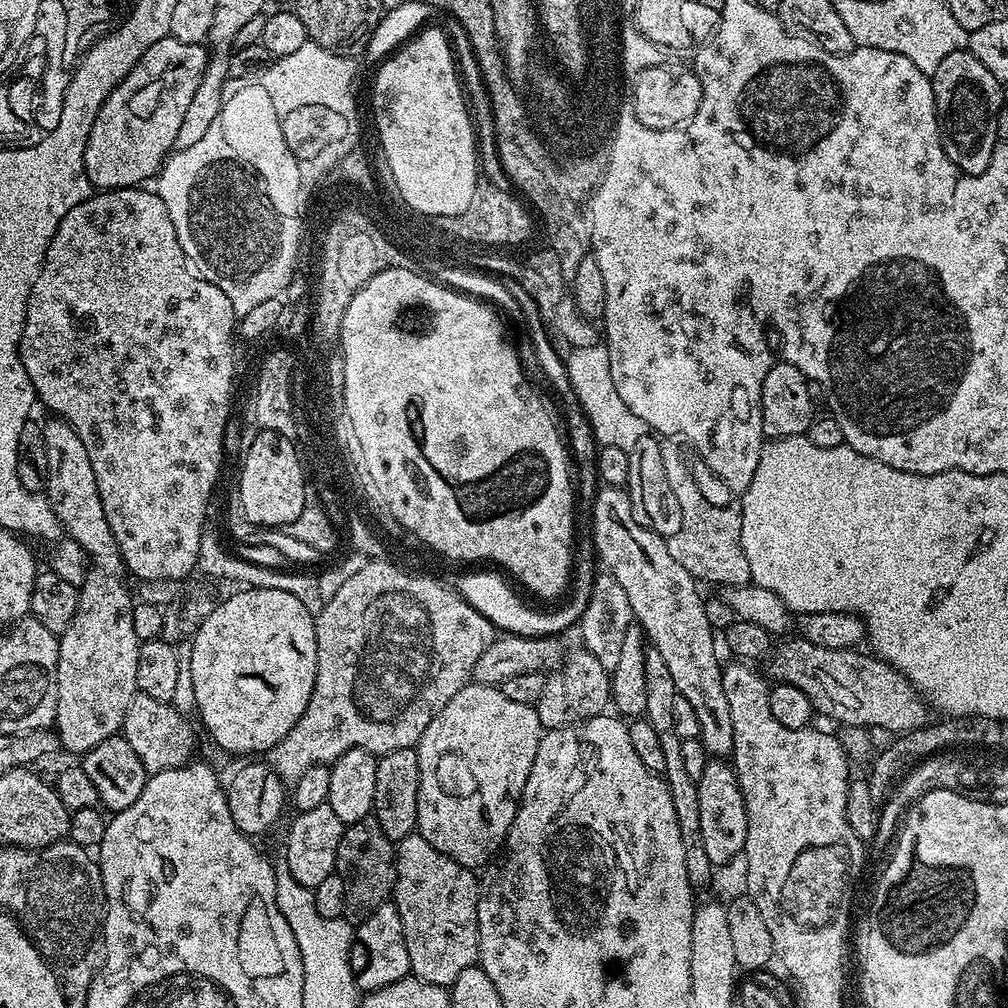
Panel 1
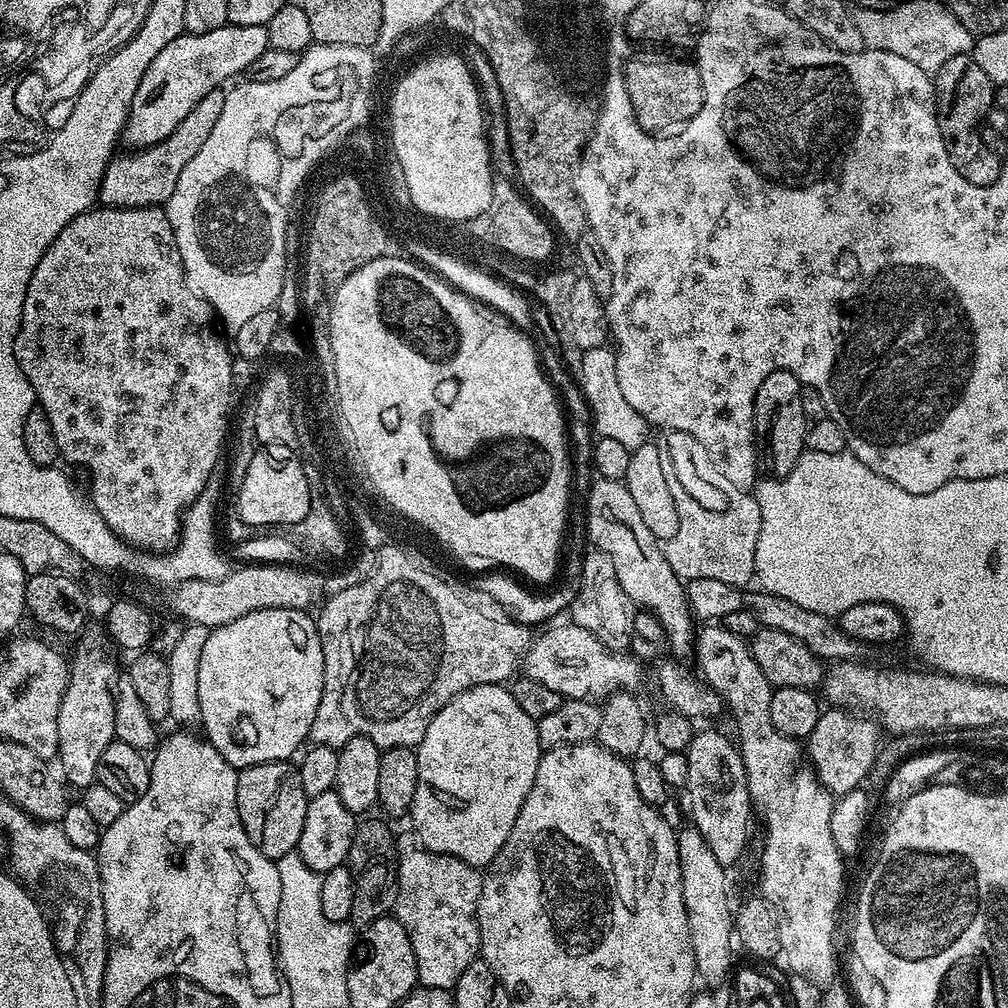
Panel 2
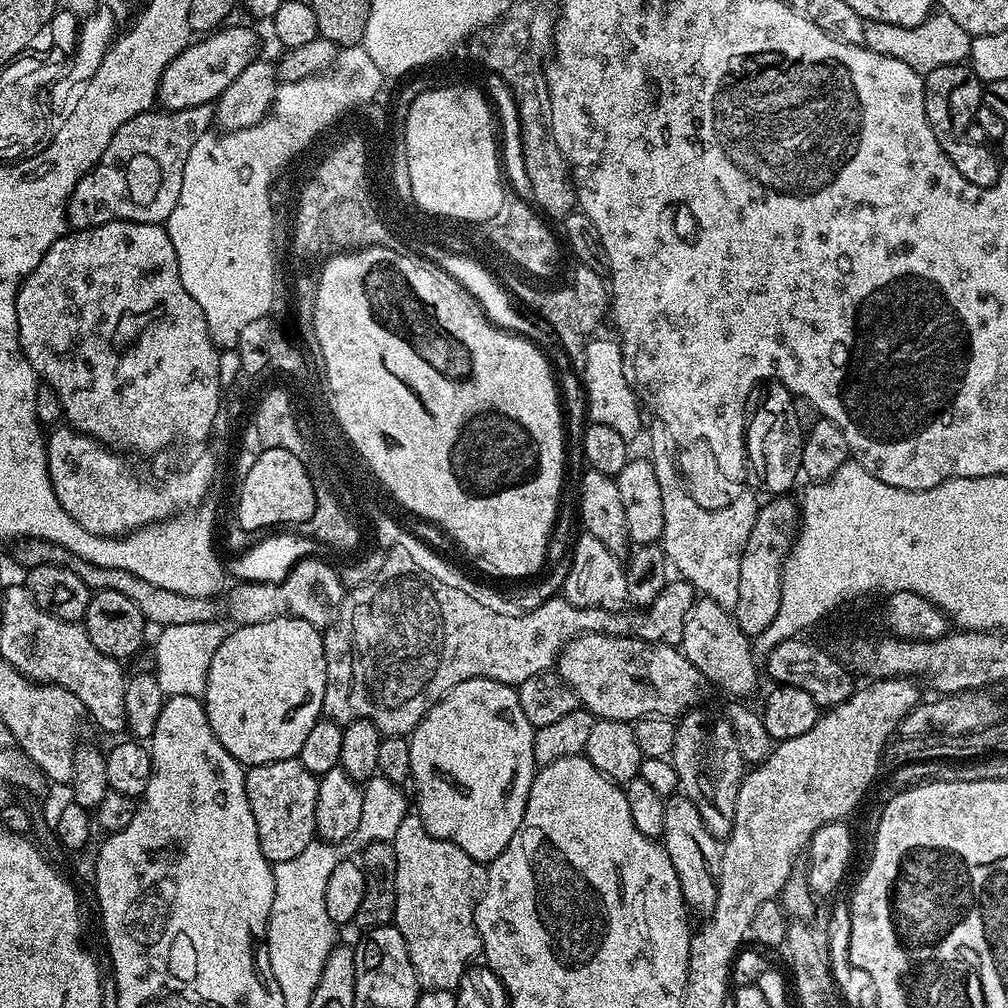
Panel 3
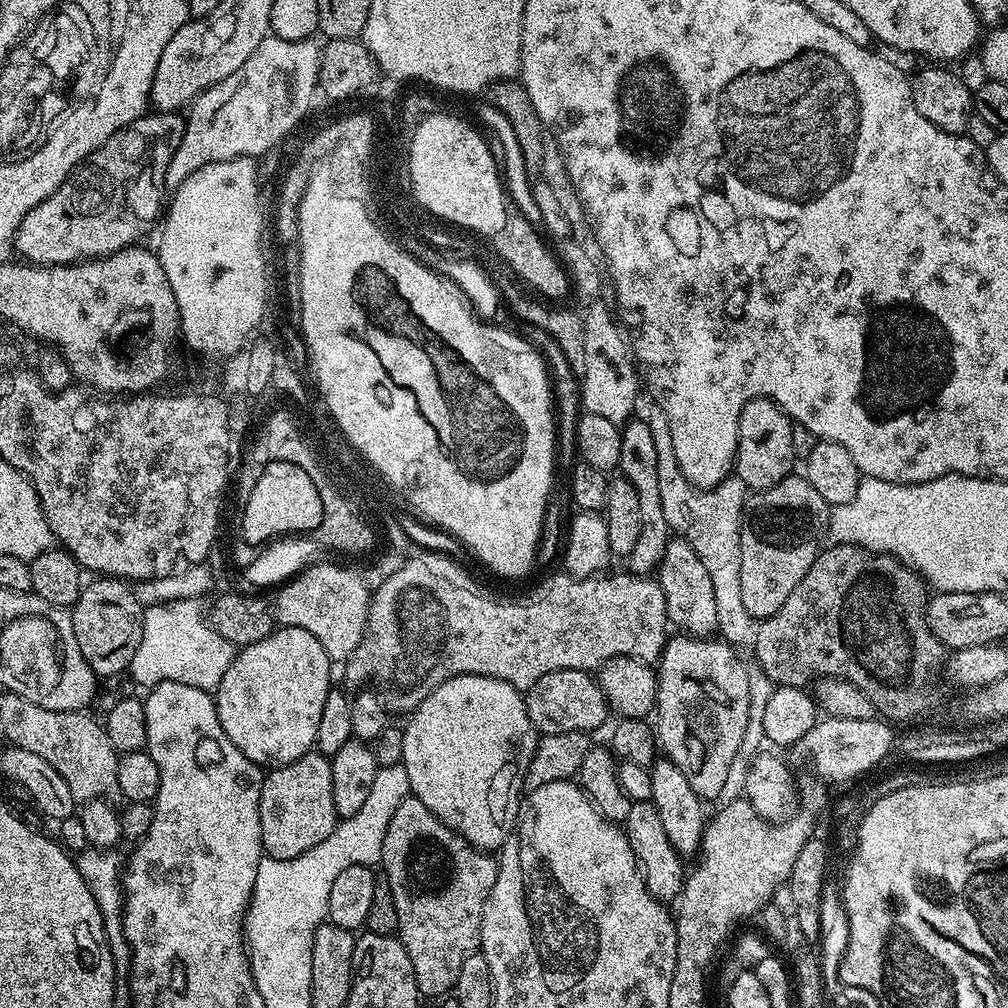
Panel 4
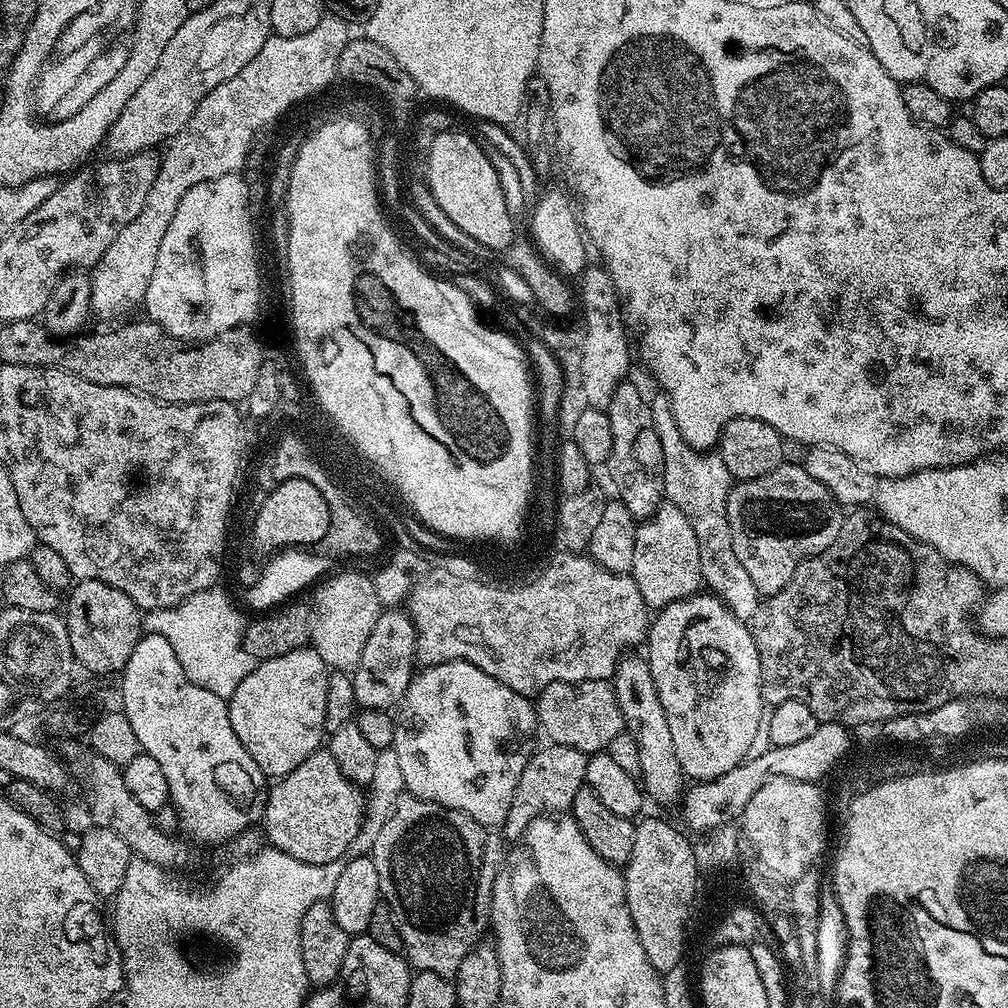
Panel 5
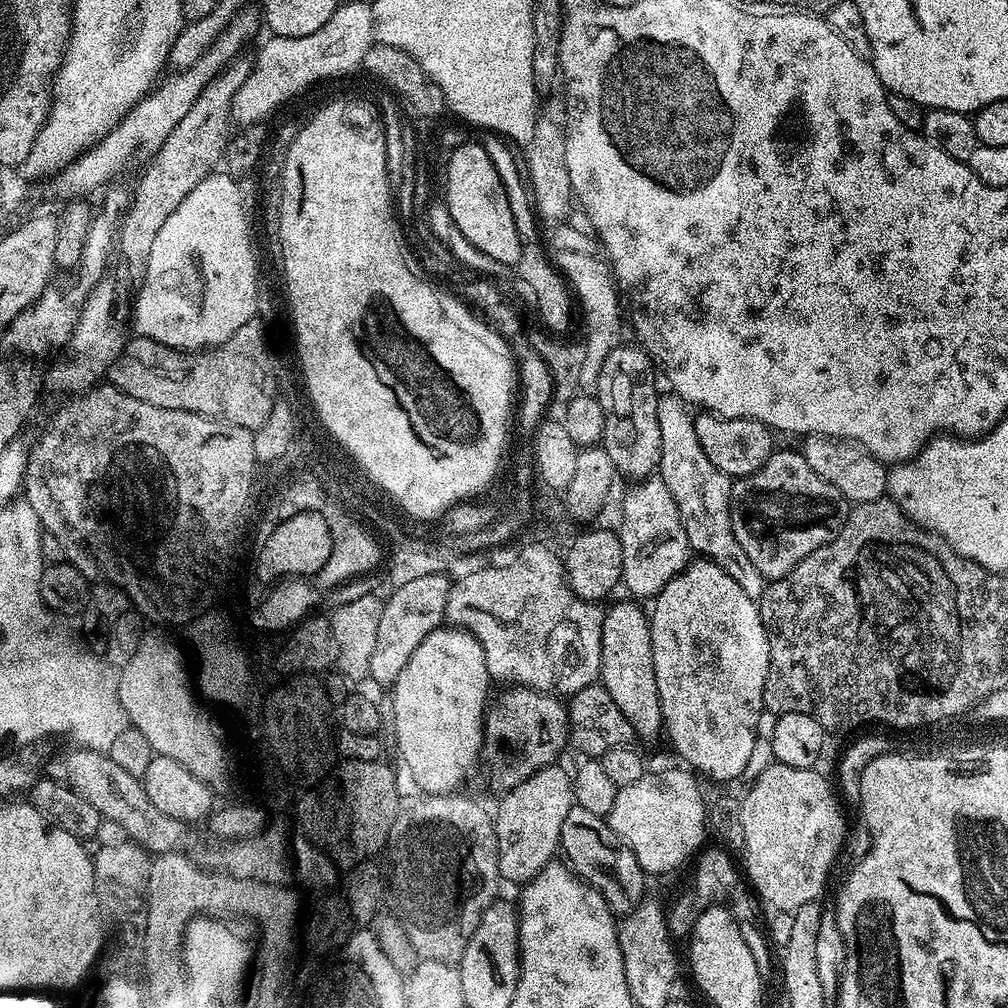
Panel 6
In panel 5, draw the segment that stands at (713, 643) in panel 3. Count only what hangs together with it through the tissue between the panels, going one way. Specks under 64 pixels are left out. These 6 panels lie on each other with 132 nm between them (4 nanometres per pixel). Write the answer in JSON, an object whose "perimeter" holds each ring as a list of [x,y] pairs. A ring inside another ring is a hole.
{"perimeter":[[[665,502],[651,518],[637,527],[634,566],[630,574],[634,582],[638,582],[638,590],[642,590],[642,598],[652,610],[665,608],[675,600],[685,600],[701,591],[704,579],[698,538],[694,535],[694,526],[690,526],[682,510]]]}

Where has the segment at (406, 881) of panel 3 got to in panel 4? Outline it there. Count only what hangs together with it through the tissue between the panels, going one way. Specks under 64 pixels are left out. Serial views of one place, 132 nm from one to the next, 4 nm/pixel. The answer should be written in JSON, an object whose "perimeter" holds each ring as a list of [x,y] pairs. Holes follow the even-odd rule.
{"perimeter":[[[409,794],[402,806],[394,810],[390,826],[386,826],[380,864],[384,868],[383,879],[388,881],[390,894],[394,894],[394,910],[398,910],[398,938],[406,954],[410,954],[410,966],[414,966],[414,978],[421,997],[447,997],[456,987],[462,962],[479,949],[484,907],[488,905],[488,895],[496,881],[497,857],[463,840],[434,813],[426,810],[418,797]]]}

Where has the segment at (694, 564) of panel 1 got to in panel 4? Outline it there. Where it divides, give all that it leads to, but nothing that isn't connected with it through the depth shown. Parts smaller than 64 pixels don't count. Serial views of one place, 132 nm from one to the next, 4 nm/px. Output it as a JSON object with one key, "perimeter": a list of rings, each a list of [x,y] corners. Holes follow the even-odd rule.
{"perimeter":[[[640,394],[636,398],[635,419],[644,420],[650,426],[650,435],[658,449],[658,491],[662,493],[662,510],[666,514],[669,529],[679,539],[692,547],[694,554],[702,558],[706,574],[714,586],[714,602],[718,610],[718,632],[727,643],[741,646],[753,639],[754,621],[742,606],[742,546],[740,545],[740,520],[744,516],[746,489],[740,477],[725,475],[713,488],[696,488],[684,477],[674,458],[674,442],[670,442],[670,426],[662,406],[651,395]]]}

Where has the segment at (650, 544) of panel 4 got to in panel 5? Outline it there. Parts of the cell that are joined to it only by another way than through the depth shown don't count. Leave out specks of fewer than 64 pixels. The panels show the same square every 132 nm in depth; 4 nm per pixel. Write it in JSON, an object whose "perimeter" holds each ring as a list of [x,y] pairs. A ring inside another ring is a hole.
{"perimeter":[[[622,383],[618,390],[614,390],[614,398],[610,398],[610,406],[606,410],[610,418],[610,430],[614,434],[614,450],[608,459],[606,471],[616,487],[615,495],[637,522],[643,522],[665,503],[664,463],[662,442],[658,442],[658,430],[654,430],[649,397],[644,397],[639,386],[632,383]]]}

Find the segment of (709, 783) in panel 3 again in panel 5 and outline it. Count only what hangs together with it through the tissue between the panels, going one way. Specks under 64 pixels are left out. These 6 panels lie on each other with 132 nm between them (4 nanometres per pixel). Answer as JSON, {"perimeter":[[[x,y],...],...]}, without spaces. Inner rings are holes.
{"perimeter":[[[697,594],[685,600],[675,600],[670,606],[659,609],[651,621],[646,637],[646,659],[650,666],[650,674],[654,678],[654,686],[658,686],[658,698],[662,698],[662,710],[666,710],[666,723],[670,726],[670,734],[674,738],[674,750],[678,754],[678,762],[682,762],[682,770],[689,781],[717,780],[722,774],[734,770],[734,766],[744,763],[750,746],[754,742],[754,734],[766,720],[766,705],[762,698],[760,685],[760,659],[754,646],[751,627],[739,620],[728,607],[720,601],[720,597],[711,594]]]}

